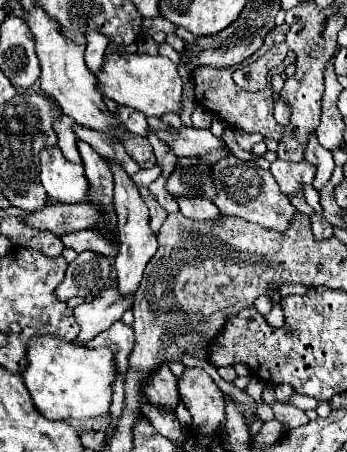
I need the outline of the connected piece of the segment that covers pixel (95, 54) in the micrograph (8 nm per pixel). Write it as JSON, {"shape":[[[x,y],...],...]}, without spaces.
{"shape":[[[97,30],[85,32],[85,64],[89,66],[89,70],[99,70],[99,66],[103,64],[103,54],[105,48],[109,46],[109,38]]]}

